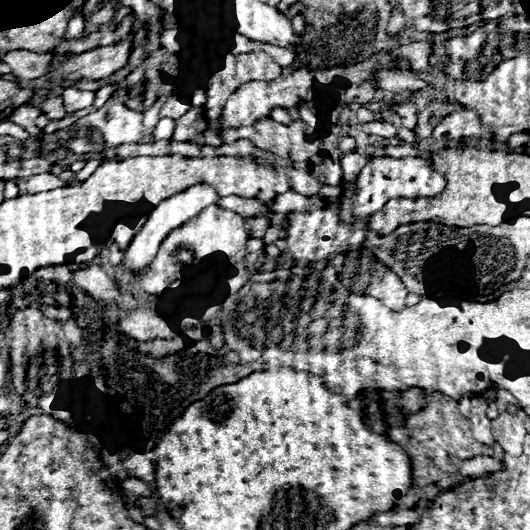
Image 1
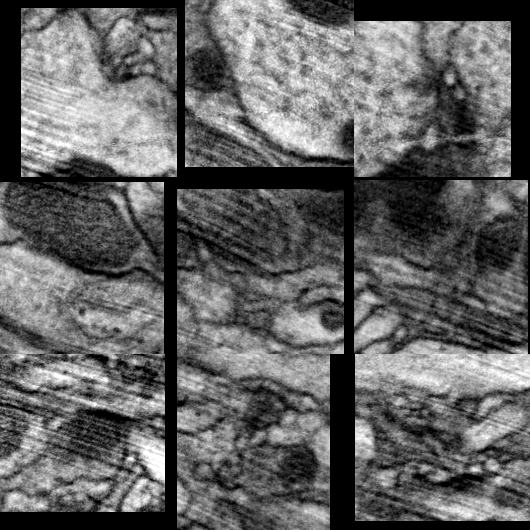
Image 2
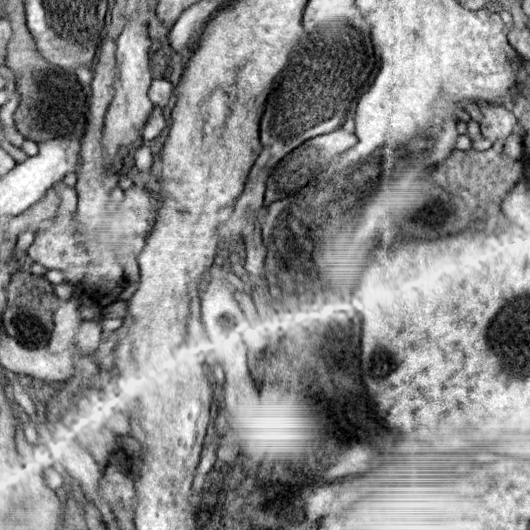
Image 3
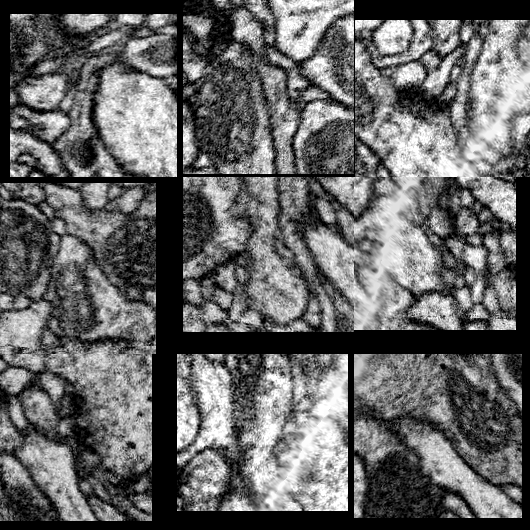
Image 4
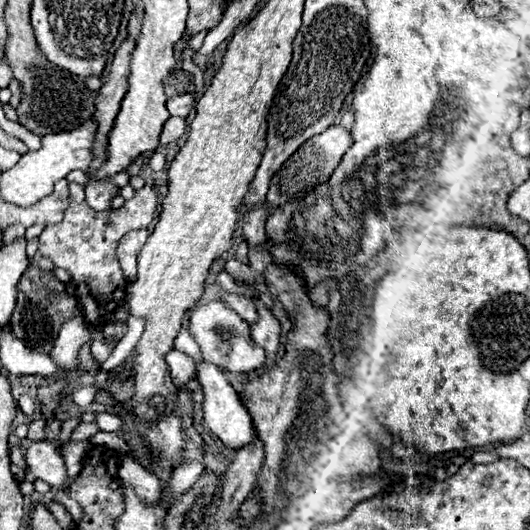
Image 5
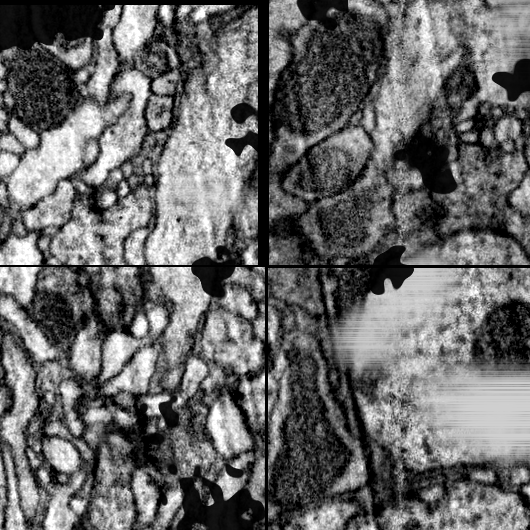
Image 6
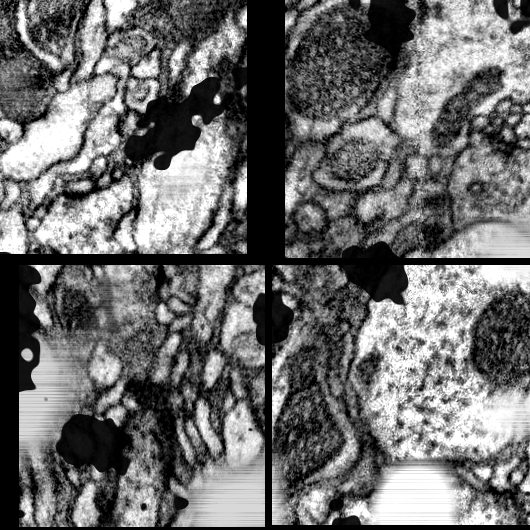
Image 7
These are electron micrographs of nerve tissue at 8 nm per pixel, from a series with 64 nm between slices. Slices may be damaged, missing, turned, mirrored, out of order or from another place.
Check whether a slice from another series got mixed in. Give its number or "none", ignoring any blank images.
4

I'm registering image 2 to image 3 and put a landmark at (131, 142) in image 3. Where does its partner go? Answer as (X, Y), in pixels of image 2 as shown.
(121, 373)

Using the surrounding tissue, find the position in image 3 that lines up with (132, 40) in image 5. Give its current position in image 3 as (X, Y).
(114, 25)

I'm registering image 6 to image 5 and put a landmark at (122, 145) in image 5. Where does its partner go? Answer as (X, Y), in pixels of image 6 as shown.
(114, 135)

